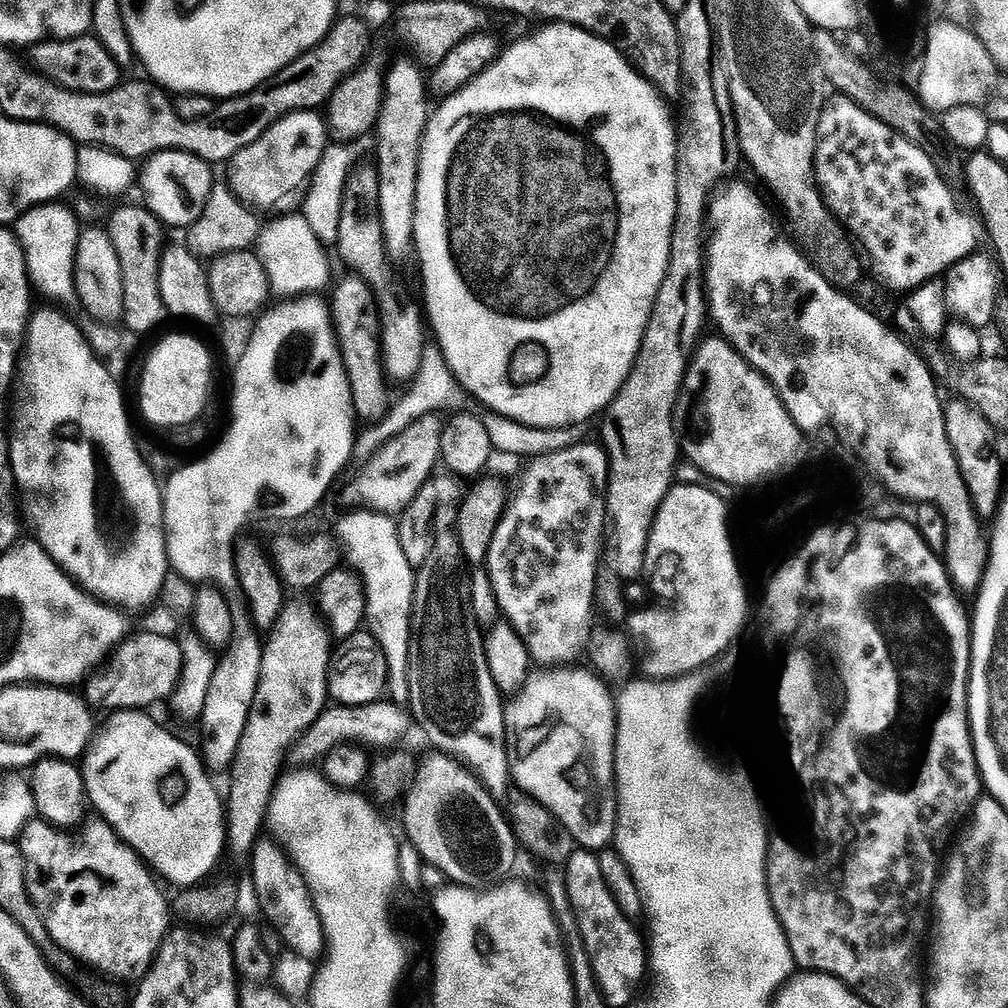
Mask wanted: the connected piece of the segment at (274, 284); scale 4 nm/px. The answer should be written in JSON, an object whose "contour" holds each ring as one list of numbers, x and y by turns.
{"contour":[[302,214,280,216,261,227,254,251,260,257,268,275,271,291,280,298,299,298,320,294,332,276,332,264,328,261,329,249,314,234]]}

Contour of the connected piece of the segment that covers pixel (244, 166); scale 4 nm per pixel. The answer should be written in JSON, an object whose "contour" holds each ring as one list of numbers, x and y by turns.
{"contour":[[305,110,283,116,258,142,250,142,238,155,232,157,227,179,233,195,252,210,272,208,280,204,291,192,305,187,318,166,324,151,330,145,326,120,319,111]]}

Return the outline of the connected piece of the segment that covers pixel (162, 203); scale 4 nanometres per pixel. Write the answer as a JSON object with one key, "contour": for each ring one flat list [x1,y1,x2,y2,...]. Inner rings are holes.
{"contour":[[162,151,149,157,138,178,142,186,145,207,155,214,165,227,189,228,201,216,212,192,214,176,211,165,196,155,184,151]]}

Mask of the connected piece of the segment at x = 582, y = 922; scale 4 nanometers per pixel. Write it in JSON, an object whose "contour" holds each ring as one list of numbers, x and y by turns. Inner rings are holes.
{"contour":[[577,847,570,854,567,864,563,865,562,872,564,889,574,910,574,918,578,922,580,937,586,946,586,954,590,958,598,986,628,988,636,978,646,978,642,970,650,970,650,957,645,937,641,929,639,932,637,925,626,914,622,914,622,910,618,910,618,902,614,902,614,894,610,894,602,878,597,853]]}

